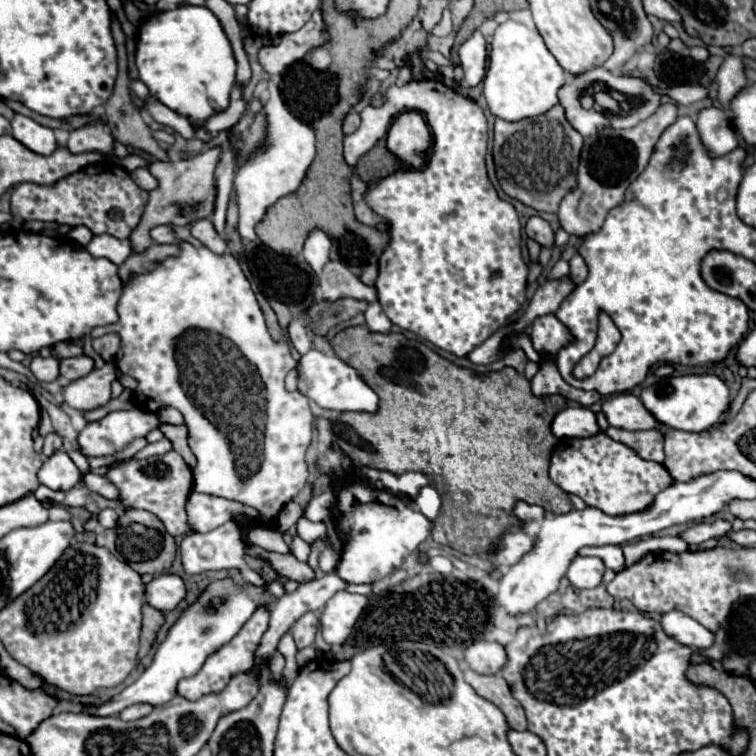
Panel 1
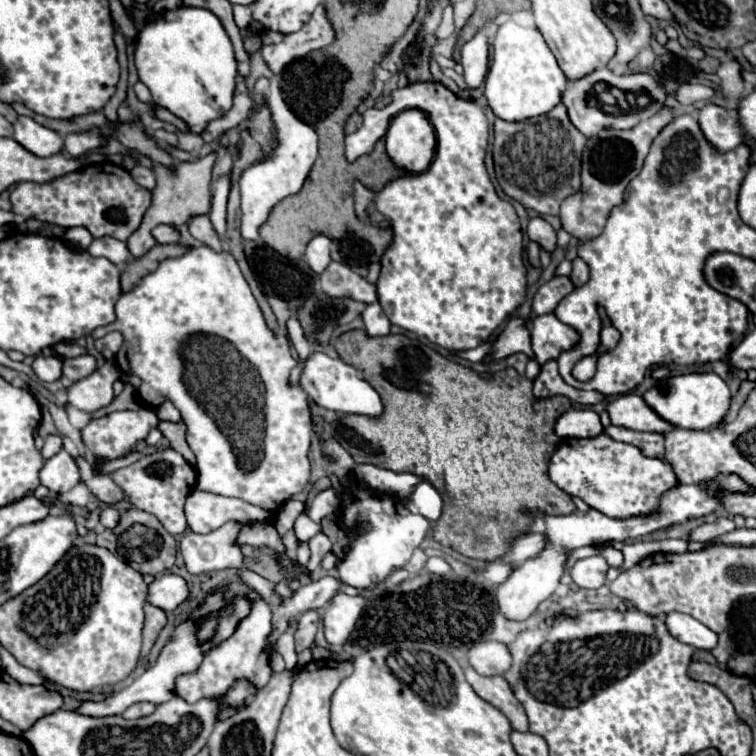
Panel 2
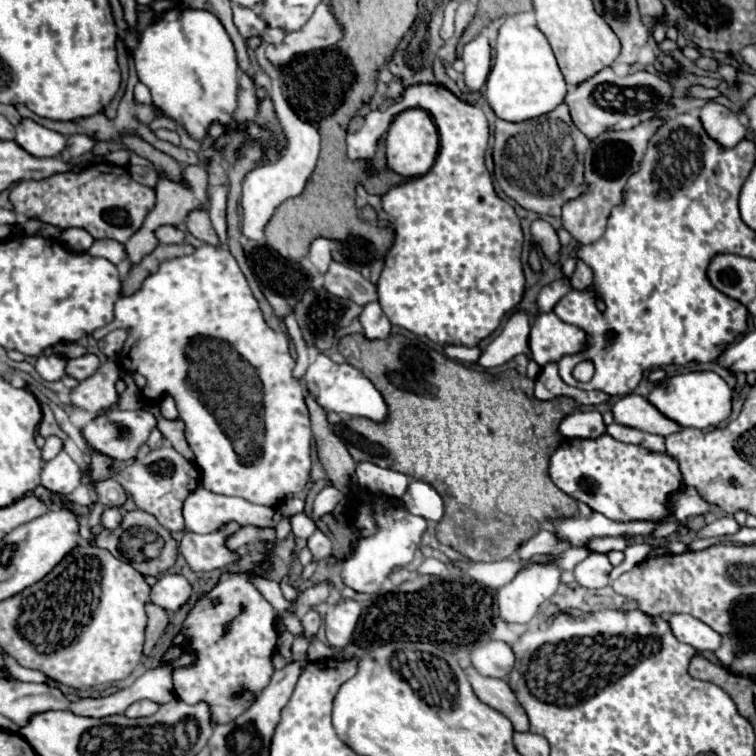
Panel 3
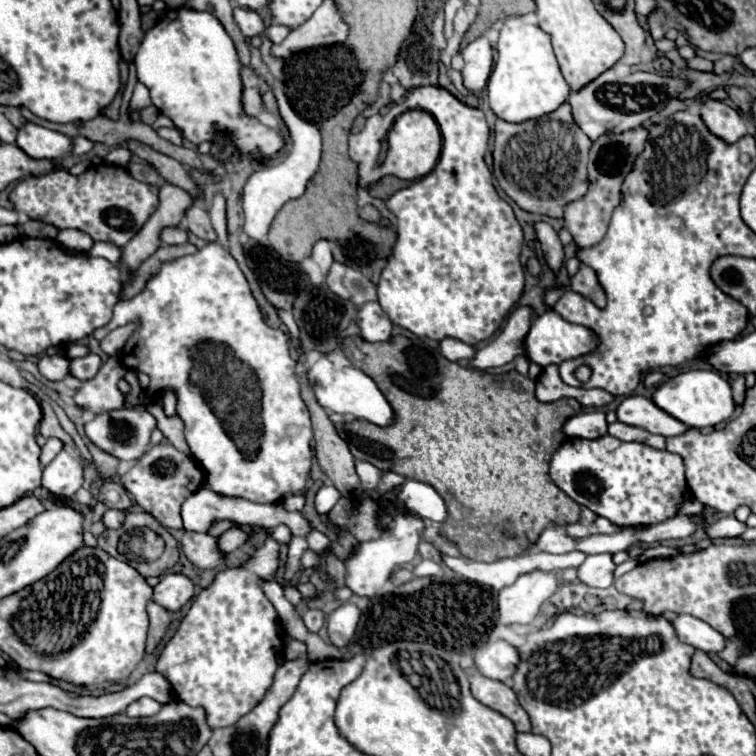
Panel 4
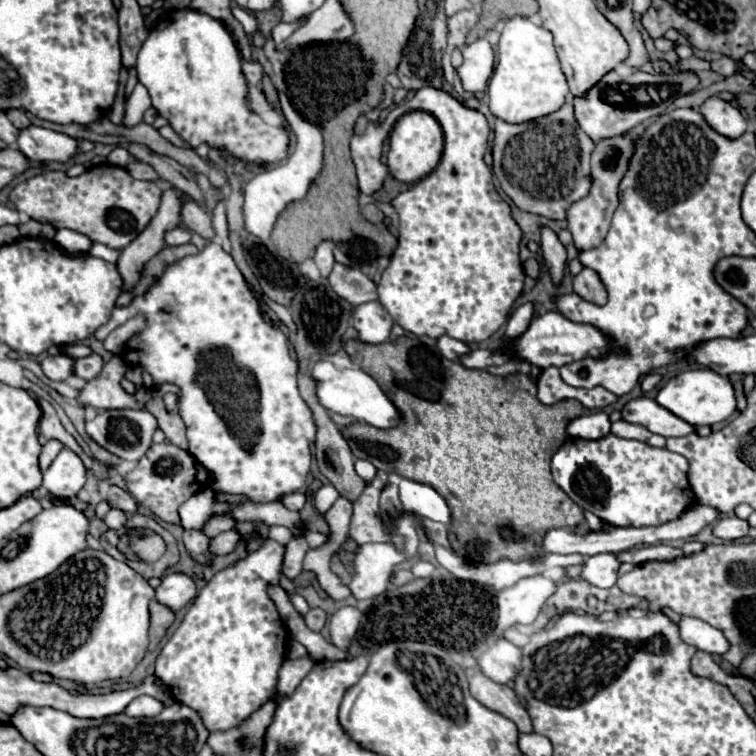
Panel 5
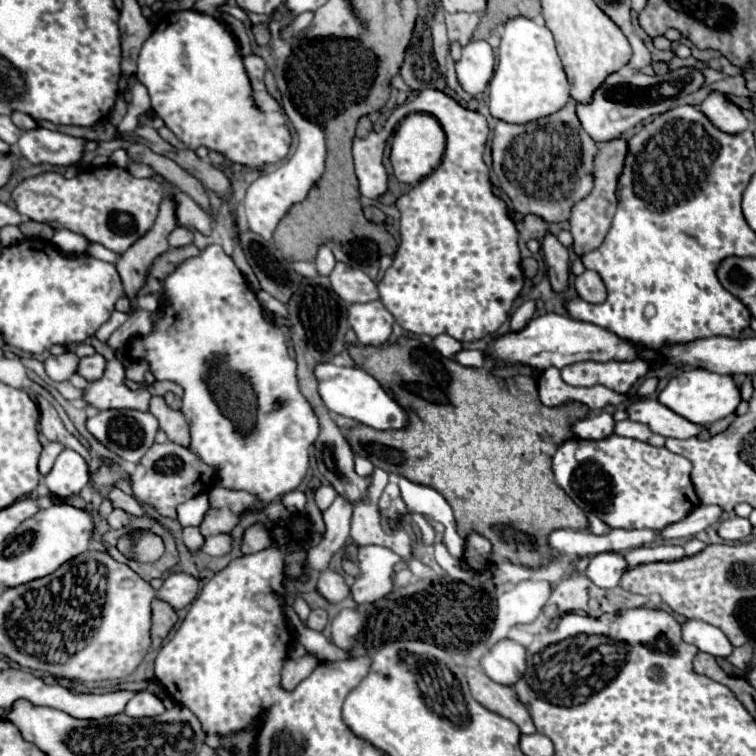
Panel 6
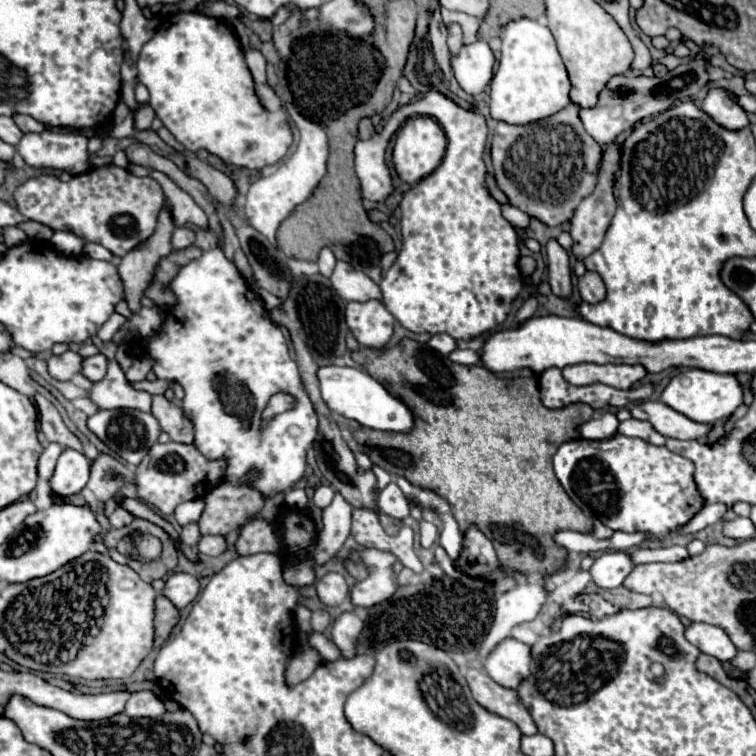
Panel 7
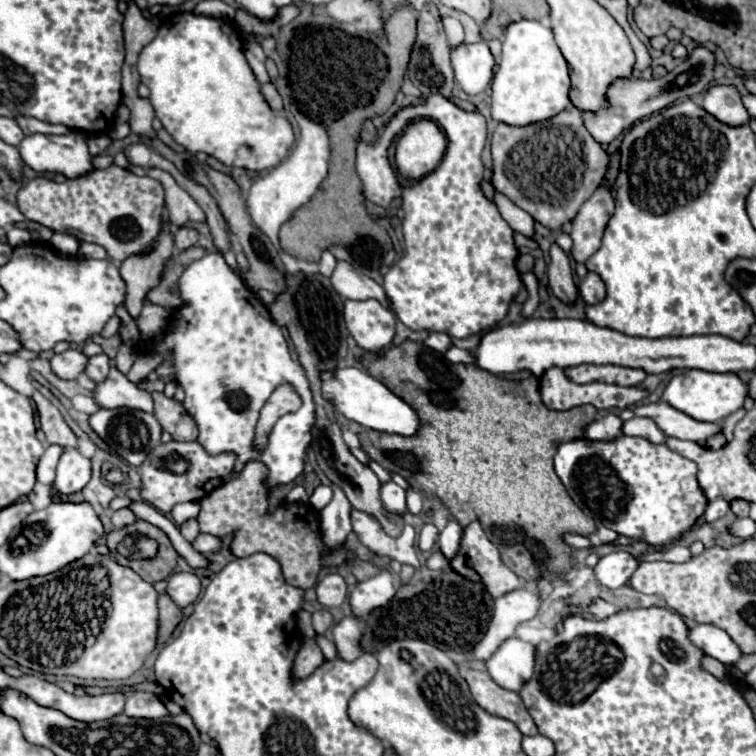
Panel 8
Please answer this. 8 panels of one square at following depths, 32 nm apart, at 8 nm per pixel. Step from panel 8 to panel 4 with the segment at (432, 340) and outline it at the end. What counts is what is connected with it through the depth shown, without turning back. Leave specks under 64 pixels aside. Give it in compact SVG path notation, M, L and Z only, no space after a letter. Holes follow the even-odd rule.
M444 338L444 340L440 340L438 346L440 346L440 352L452 362L464 362L464 360L468 362L474 356L472 346L464 344L460 340L454 340L454 338Z

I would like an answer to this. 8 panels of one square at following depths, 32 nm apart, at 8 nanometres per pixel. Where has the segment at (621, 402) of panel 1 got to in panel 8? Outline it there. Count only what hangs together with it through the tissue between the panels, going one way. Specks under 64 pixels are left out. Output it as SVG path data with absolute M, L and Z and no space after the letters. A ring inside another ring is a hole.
M662 402L662 404L648 404L648 406L636 406L634 414L652 418L666 436L680 438L680 440L706 442L708 438L712 438L712 436L716 436L716 434L720 434L724 430L722 424L694 420L692 416L672 408L666 402Z

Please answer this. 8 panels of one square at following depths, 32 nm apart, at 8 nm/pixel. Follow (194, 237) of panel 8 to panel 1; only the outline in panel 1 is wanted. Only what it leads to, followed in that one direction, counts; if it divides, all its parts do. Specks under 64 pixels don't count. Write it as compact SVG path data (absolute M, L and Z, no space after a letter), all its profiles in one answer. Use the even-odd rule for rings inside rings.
M156 226L150 234L152 234L152 240L158 244L174 244L178 240L170 226Z

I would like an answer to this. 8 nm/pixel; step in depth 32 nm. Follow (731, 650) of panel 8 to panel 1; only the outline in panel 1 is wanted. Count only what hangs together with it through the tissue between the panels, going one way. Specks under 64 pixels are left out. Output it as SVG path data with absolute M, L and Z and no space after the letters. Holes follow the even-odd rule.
M672 610L662 616L662 626L668 636L678 640L680 644L694 646L694 648L710 648L714 644L714 632L704 628L700 622L690 618L684 612Z

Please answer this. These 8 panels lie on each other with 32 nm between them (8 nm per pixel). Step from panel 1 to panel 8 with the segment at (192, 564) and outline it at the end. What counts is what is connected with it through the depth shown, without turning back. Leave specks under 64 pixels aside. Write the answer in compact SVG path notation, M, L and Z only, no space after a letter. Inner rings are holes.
M194 518L186 520L184 524L180 524L180 532L182 532L182 536L184 536L188 542L192 542L192 540L198 536L198 522L196 522Z

